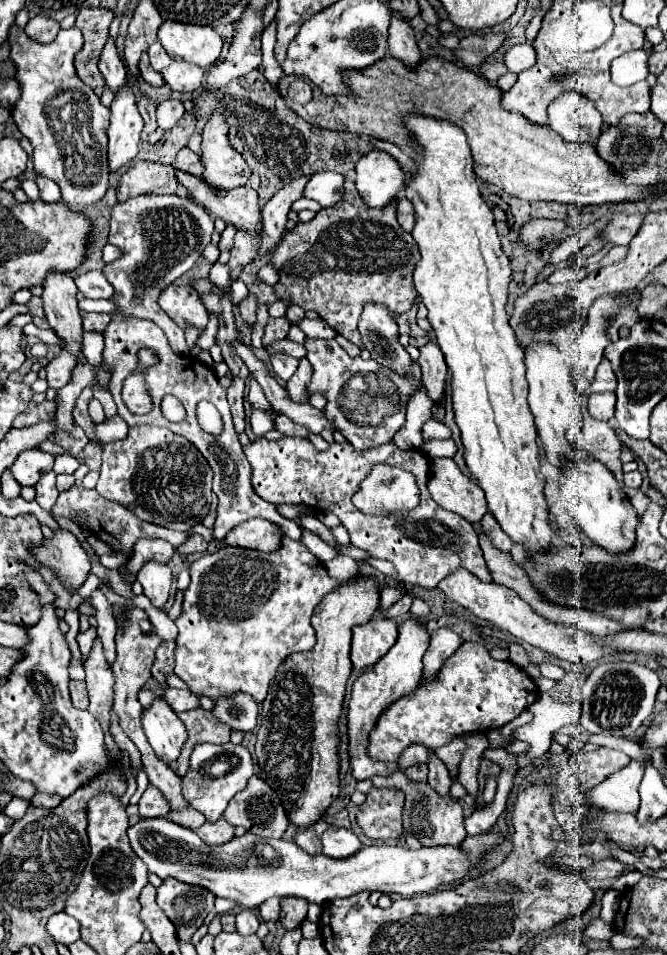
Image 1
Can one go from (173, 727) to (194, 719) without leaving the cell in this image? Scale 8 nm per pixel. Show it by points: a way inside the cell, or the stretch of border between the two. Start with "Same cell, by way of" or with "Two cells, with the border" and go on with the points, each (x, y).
Two cells, with the border (176, 762), (188, 738), (187, 729), (183, 722), (179, 720), (177, 713)

